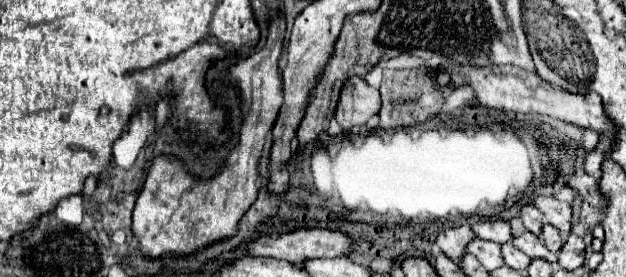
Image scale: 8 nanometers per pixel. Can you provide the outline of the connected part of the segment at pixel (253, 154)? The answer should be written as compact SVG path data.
M271 20L269 38L261 52L239 60L231 68L231 76L239 80L243 94L243 128L235 156L227 162L219 176L209 182L195 182L183 164L169 156L157 156L149 168L145 186L133 210L133 236L139 240L143 256L161 258L165 254L189 256L213 242L233 238L239 220L257 200L257 164L267 132L273 128L281 108L281 72L277 66L281 42L285 36L285 20Z

